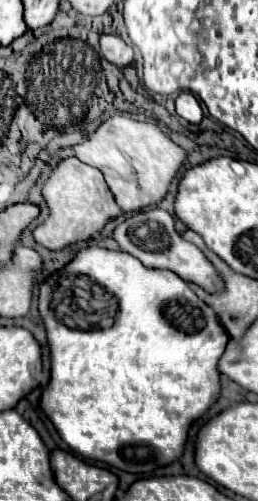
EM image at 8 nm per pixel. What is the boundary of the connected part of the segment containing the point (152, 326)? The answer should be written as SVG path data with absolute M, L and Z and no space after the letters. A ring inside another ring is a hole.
M90 245L90 247L84 247L84 249L76 251L74 257L64 265L64 268L58 272L58 275L62 276L60 277L62 281L56 281L56 284L53 284L49 277L38 281L38 311L40 311L40 317L44 321L46 339L48 339L46 349L50 353L50 381L48 381L48 387L44 389L44 393L40 397L40 409L52 421L52 425L58 431L58 435L62 437L62 441L76 455L80 455L80 457L84 457L88 461L100 461L100 463L106 463L110 467L116 467L116 469L122 469L122 471L128 471L128 473L148 473L148 471L152 471L152 469L156 469L160 465L172 463L184 451L184 441L186 441L190 423L194 419L198 419L200 415L204 415L208 411L208 407L218 397L218 391L220 391L218 377L220 375L216 371L216 363L218 363L220 355L224 353L224 347L228 343L228 333L218 323L218 317L214 315L214 311L210 307L206 307L206 303L200 301L194 291L190 291L190 285L186 285L186 281L182 281L176 273L172 273L168 269L150 269L150 267L142 265L130 253L110 251L110 249L102 249L102 247ZM78 275L86 275L92 281L90 279L88 281L78 279ZM54 291L60 293L56 303L52 303Z

